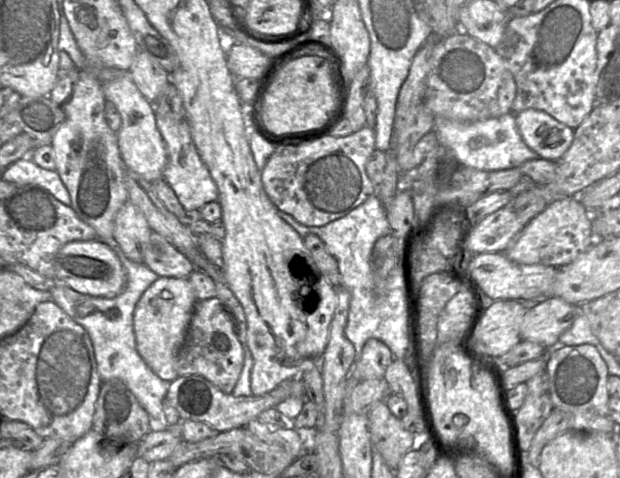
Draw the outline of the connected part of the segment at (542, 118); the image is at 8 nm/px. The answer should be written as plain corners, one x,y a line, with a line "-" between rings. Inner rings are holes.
526,109
515,115
523,141
542,159
558,161
574,139
574,129
548,113

